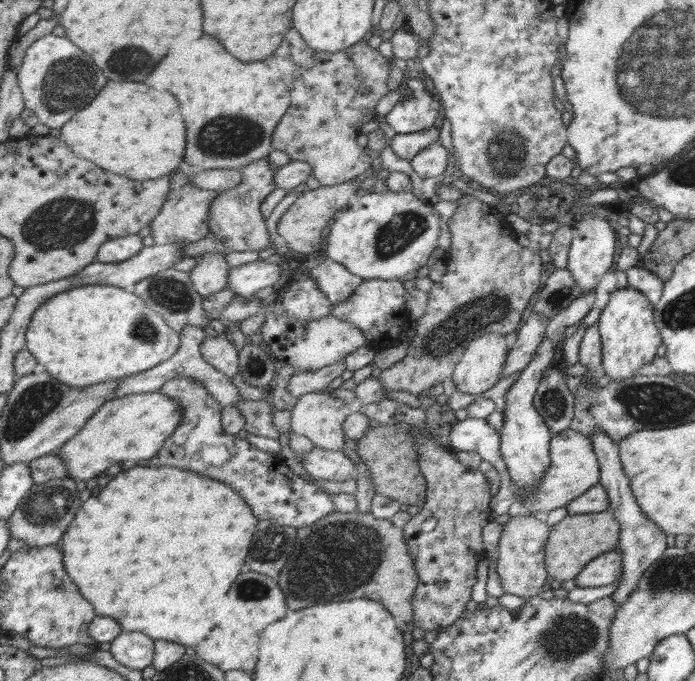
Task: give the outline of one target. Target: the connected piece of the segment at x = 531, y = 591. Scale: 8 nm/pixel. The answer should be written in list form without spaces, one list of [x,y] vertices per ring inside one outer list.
[[[531,516],[514,517],[503,525],[498,543],[498,560],[496,570],[500,576],[500,584],[506,594],[516,594],[522,598],[530,599],[540,595],[544,582],[548,578],[546,561],[544,561],[544,548],[548,540],[548,525]]]

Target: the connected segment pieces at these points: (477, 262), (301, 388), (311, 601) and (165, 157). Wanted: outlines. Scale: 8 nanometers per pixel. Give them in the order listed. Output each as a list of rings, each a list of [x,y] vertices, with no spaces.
[[[464,193],[456,200],[456,212],[448,220],[446,228],[451,235],[450,249],[446,252],[448,262],[446,274],[435,282],[430,289],[426,312],[417,322],[417,332],[411,339],[410,346],[402,361],[382,372],[378,372],[378,380],[390,391],[404,391],[418,396],[432,390],[434,385],[444,382],[453,376],[462,354],[470,343],[480,336],[490,333],[514,335],[530,298],[540,288],[542,282],[542,260],[537,251],[520,246],[516,240],[517,233],[510,230],[506,214],[496,208],[480,202],[472,195]]]
[[[344,361],[336,362],[330,366],[324,366],[319,370],[306,370],[305,372],[295,373],[290,378],[288,391],[295,398],[300,398],[304,394],[314,393],[328,385],[335,379],[340,377],[346,370]]]
[[[334,511],[312,526],[298,528],[296,548],[280,570],[278,584],[292,610],[368,598],[388,609],[402,633],[414,630],[412,596],[418,584],[414,559],[404,541],[402,528],[396,527],[390,519],[375,518],[371,512]]]
[[[106,82],[92,104],[60,130],[60,137],[76,156],[131,179],[162,178],[184,160],[186,126],[176,96],[166,90],[158,92],[144,82]]]

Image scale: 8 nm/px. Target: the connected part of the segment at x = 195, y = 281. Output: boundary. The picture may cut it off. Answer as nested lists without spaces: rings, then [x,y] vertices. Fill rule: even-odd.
[[[218,252],[196,256],[197,265],[190,271],[192,287],[204,298],[226,289],[229,266],[224,254]]]

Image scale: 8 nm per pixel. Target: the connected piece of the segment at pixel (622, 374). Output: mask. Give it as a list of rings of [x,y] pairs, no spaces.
[[[622,288],[612,292],[608,304],[598,318],[598,330],[602,343],[602,367],[605,378],[613,382],[636,376],[645,364],[656,358],[656,350],[662,344],[660,329],[654,322],[654,305],[634,288]]]

